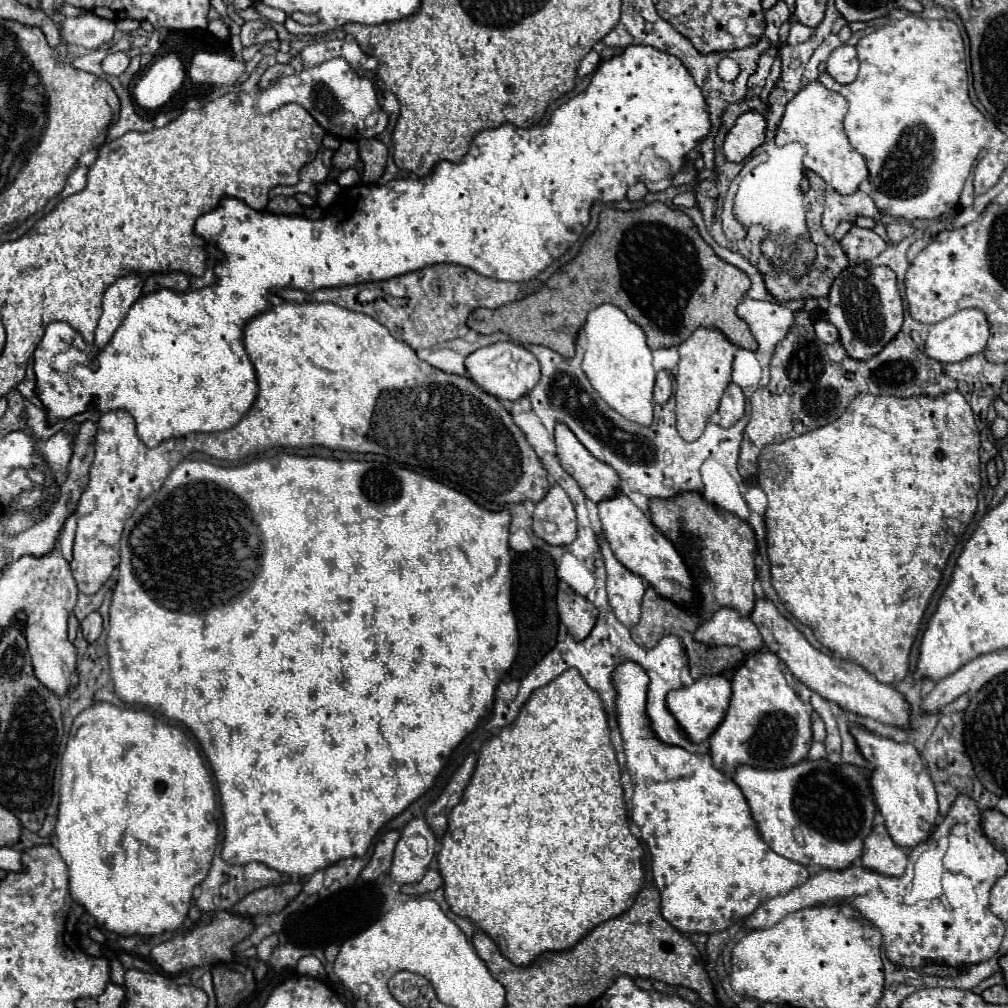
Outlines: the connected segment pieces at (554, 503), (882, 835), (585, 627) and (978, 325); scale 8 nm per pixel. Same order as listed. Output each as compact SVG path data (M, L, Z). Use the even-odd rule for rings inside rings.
M553 485L549 489L547 497L535 505L533 533L537 537L541 537L543 541L547 541L549 545L559 545L559 547L567 547L575 541L575 537L577 537L575 509L573 509L571 499L567 497L567 493L559 485ZM545 521L557 523L559 531L553 533L553 535L545 533L543 531Z
M875 825L871 835L865 839L861 863L881 875L901 877L907 865L905 851L893 843L885 825Z
M563 581L557 585L557 611L561 623L573 635L575 641L583 641L597 623L597 609L585 597L577 595Z
M961 309L931 327L925 353L943 363L963 361L981 353L989 339L989 321L981 309Z

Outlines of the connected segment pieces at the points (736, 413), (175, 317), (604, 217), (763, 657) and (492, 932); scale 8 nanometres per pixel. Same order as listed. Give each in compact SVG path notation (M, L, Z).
M731 383L725 389L723 397L721 397L721 405L719 405L719 417L721 417L721 421L719 421L719 425L721 427L731 427L731 425L735 425L743 417L743 413L745 413L743 391L741 391L739 385Z
M633 45L627 47L623 55L617 55L609 61L603 61L599 65L599 69L595 71L589 87L579 93L577 97L573 97L571 101L567 101L565 105L557 107L551 115L551 123L547 125L537 125L531 129L521 129L515 127L511 123L505 123L497 129L487 129L481 131L469 147L467 159L461 163L449 163L449 161L441 161L435 165L433 173L427 175L425 179L399 179L399 181L389 181L383 187L377 185L355 185L355 187L347 187L339 193L337 203L333 203L331 207L331 215L317 219L317 221L309 221L305 217L299 215L273 215L273 213L261 213L255 211L251 207L247 207L245 203L237 201L237 199L223 199L221 205L217 209L213 209L211 213L205 213L197 219L195 223L195 233L199 233L201 237L205 237L207 241L215 241L219 245L221 251L225 251L225 263L221 263L215 273L217 273L217 285L213 287L205 287L199 291L185 291L185 293L175 293L172 289L159 289L153 293L147 293L143 297L139 297L133 307L129 309L127 317L123 319L123 323L119 325L119 329L115 331L113 339L101 349L97 351L93 363L97 365L95 369L87 369L87 365L77 365L73 369L73 373L57 373L51 367L51 361L57 353L69 349L71 345L85 351L85 341L83 337L67 323L49 323L45 329L45 335L41 339L41 349L35 349L35 393L39 397L39 401L45 407L47 413L47 423L55 425L57 421L67 421L79 413L85 413L89 409L97 409L99 413L109 413L109 411L127 411L133 415L135 425L137 425L137 437L147 445L147 447L157 447L161 441L173 439L173 437L185 437L189 433L213 433L213 431L225 431L231 429L239 423L239 419L249 411L249 407L253 405L255 397L257 397L257 379L255 379L255 369L245 353L243 347L243 325L247 323L247 319L263 313L269 309L269 301L267 301L267 293L273 289L283 289L283 287L293 287L293 289L301 289L301 291L317 291L321 287L343 287L343 285L355 285L355 283L367 283L367 281L383 281L383 279L391 279L397 275L405 275L417 269L423 269L427 265L435 265L435 263L455 263L455 265L463 265L469 267L473 271L477 271L479 275L491 277L491 279L501 279L501 281L529 281L535 275L539 275L551 261L559 259L577 239L579 235L585 231L587 223L589 223L589 209L591 205L597 201L605 203L614 203L623 201L625 193L631 185L635 185L637 181L643 181L647 185L648 192L655 193L665 191L673 180L673 175L683 167L683 159L685 155L709 133L709 115L707 115L707 105L703 99L701 89L695 85L693 77L689 75L689 71L683 67L683 63L673 57L667 55L663 51L657 51L653 47L645 47L645 45Z
M653 201L635 211L601 211L599 225L581 245L579 255L553 273L543 289L531 295L531 303L525 297L493 310L477 308L467 327L483 335L507 333L521 345L545 345L569 359L575 353L575 333L587 313L601 303L613 303L641 325L651 349L679 345L697 327L715 325L733 345L755 351L757 341L749 325L735 313L747 291L749 277L721 261L683 211Z
M751 653L731 679L731 701L723 721L709 737L715 769L733 773L739 765L783 769L801 763L811 747L811 705L803 703L787 685L777 655Z
M567 669L549 685L533 691L529 701L521 707L519 717L511 725L503 727L497 737L489 739L481 747L477 767L469 783L469 797L465 789L461 803L455 805L453 811L449 813L449 827L443 835L445 839L441 839L441 851L437 855L437 861L439 861L441 877L445 875L445 883L443 883L445 901L449 903L451 911L465 919L471 919L477 925L477 929L489 935L495 941L495 945L501 949L501 953L519 967L529 967L545 951L565 951L573 947L581 937L585 937L599 923L623 915L633 905L637 893L643 887L643 869L641 869L643 849L629 831L627 807L625 807L619 777L621 777L621 771L619 771L619 763L617 763L615 749L609 735L607 713L603 709L599 693L593 691L583 681L581 673L577 669Z

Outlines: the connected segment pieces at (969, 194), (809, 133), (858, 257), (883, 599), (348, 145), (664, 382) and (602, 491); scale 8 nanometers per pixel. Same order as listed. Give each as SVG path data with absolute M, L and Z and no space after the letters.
M973 177L967 179L965 187L963 187L963 193L961 193L961 207L971 207L975 201L975 193L973 193Z
M813 81L787 103L785 115L775 135L775 143L779 147L787 143L789 145L803 143L805 145L803 165L807 169L817 173L837 193L855 193L859 189L859 183L869 177L869 171L865 159L861 157L861 153L857 153L857 149L853 149L853 145L849 143L843 131L845 111L847 111L847 101L839 93L833 93L825 89L819 81Z
M853 225L851 231L843 237L841 247L851 261L871 261L887 247L887 243L871 229L861 229Z
M959 391L943 393L939 397L887 397L887 395L857 395L847 411L825 427L811 433L787 439L779 445L767 445L759 455L757 481L765 491L769 505L765 513L767 527L767 555L771 561L771 583L785 603L785 607L803 623L809 625L823 647L837 653L839 657L861 665L865 671L877 677L877 681L893 685L909 673L909 651L919 633L923 613L933 591L937 589L943 569L957 541L963 537L967 525L973 521L977 509L977 495L982 486L979 458L979 429L975 425L969 403Z
M343 139L339 151L333 155L333 167L345 171L345 169L357 169L359 167L359 151L357 151L357 141L353 139Z
M659 371L657 373L657 381L655 381L655 401L657 403L665 403L671 395L671 379L665 371Z
M565 425L555 427L555 445L559 463L579 483L587 499L601 503L605 497L613 497L613 493L621 489L617 471L595 459Z

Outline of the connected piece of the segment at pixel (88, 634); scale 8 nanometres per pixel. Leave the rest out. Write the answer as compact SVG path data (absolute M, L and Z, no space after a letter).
M97 611L87 615L85 621L81 623L81 631L83 631L83 637L87 643L97 641L97 637L101 635L101 615Z

